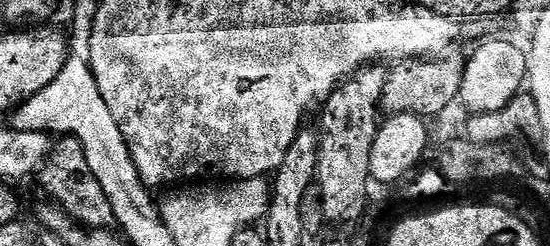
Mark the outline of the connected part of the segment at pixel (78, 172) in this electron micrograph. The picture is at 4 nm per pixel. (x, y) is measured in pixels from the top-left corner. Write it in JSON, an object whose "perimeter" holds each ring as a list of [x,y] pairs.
{"perimeter":[[[67,135],[58,142],[57,148],[42,165],[37,173],[37,180],[43,189],[52,197],[54,204],[59,206],[72,222],[86,227],[88,230],[107,229],[114,226],[113,207],[109,207],[109,195],[97,183],[97,175],[93,175],[93,167],[76,137]]]}

